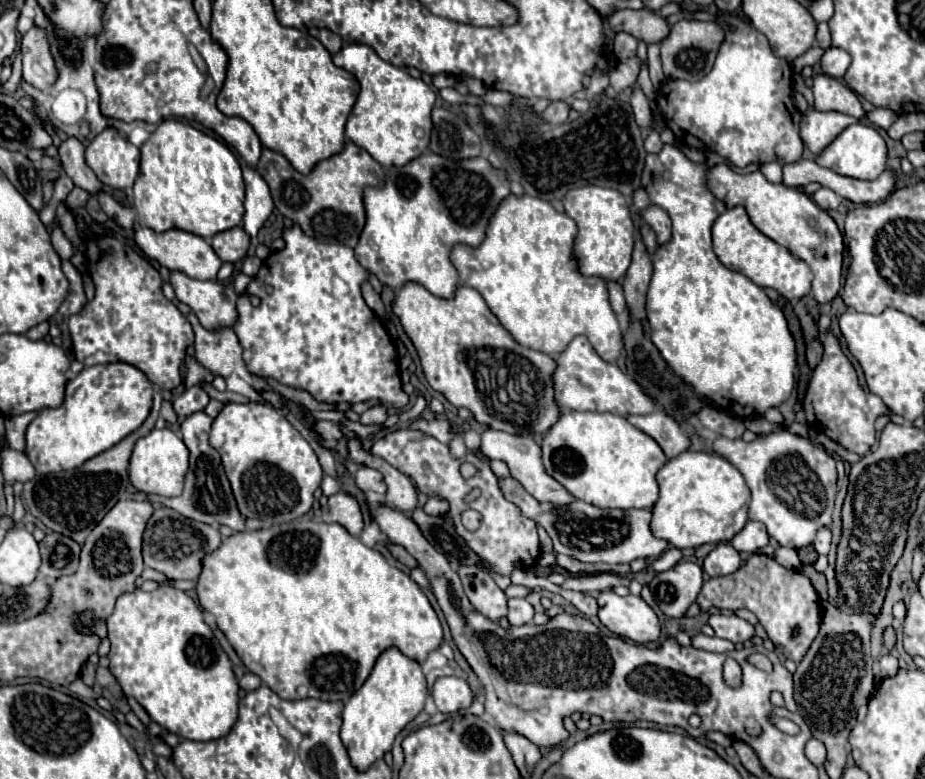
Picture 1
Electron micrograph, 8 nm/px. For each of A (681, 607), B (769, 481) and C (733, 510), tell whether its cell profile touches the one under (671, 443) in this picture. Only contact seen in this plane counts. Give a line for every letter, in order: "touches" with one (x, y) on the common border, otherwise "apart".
A: apart
B: apart
C: touches (679, 454)

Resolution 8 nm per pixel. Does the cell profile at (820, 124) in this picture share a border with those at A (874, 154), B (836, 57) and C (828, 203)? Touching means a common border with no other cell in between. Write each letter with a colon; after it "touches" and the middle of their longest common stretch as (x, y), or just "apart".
A: touches (834, 139)
B: apart
C: apart

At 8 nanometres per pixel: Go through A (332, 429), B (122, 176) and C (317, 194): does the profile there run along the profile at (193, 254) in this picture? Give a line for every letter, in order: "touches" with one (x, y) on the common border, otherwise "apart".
A: apart
B: apart
C: apart

